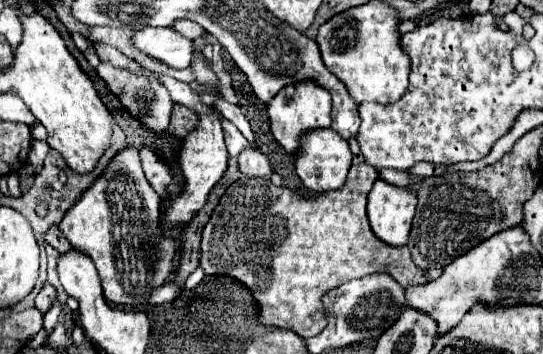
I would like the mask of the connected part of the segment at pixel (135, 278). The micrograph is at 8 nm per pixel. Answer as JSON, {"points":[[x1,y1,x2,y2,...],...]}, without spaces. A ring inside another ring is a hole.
{"points":[[128,145,62,219,60,231,72,249,94,261,108,303,142,305,152,289,172,277,178,247,174,235,162,227,160,207,162,199,144,177,138,149]]}

